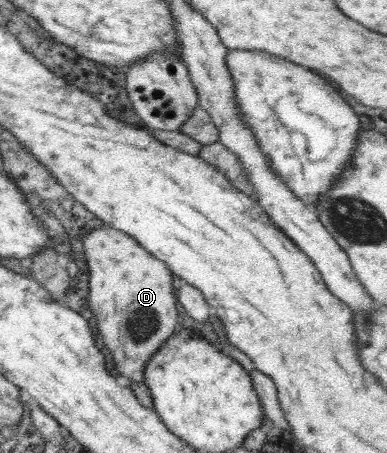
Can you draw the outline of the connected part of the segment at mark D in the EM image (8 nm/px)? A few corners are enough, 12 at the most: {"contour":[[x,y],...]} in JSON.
{"contour":[[132,235],[84,238],[89,305],[142,383],[178,326],[173,274]]}

